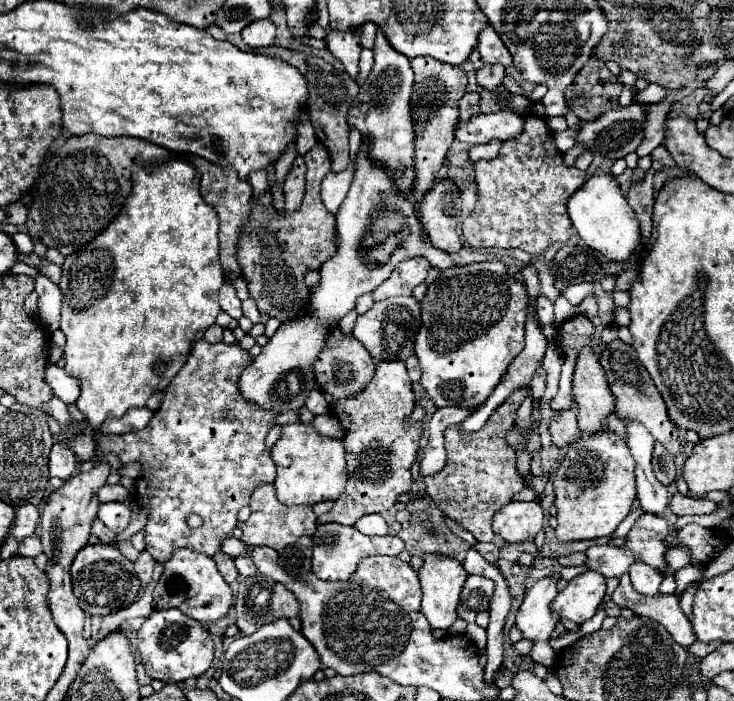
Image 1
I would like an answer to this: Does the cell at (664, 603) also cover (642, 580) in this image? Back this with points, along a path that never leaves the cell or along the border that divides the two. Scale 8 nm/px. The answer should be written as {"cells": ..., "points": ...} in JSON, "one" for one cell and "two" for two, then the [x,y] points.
{"cells":"two","points":[[629,573],[631,584],[634,586],[634,589],[637,590],[638,593],[644,594],[646,597],[654,597],[659,593]]}

